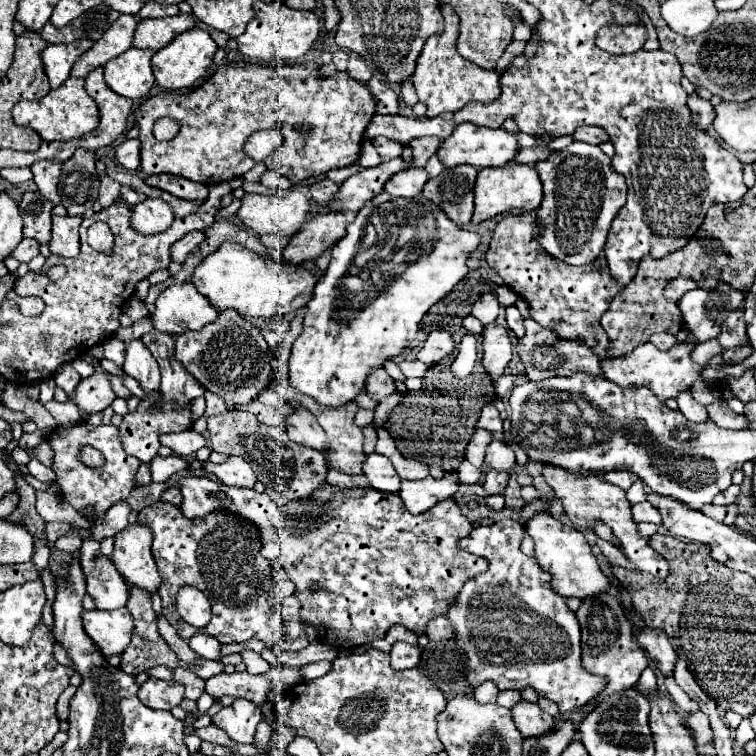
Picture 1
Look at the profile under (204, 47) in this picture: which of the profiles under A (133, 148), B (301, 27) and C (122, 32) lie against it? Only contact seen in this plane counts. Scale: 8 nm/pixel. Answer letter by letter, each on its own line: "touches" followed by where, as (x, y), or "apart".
A: apart
B: apart
C: apart

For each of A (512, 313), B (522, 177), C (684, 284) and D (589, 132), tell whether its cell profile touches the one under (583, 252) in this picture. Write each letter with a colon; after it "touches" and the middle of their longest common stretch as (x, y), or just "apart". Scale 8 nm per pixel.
A: apart
B: touches (541, 185)
C: apart
D: touches (586, 142)

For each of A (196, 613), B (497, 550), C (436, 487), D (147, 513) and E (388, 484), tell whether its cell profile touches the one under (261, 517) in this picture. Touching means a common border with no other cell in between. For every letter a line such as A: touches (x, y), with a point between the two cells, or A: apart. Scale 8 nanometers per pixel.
A: apart
B: touches (472, 577)
C: touches (424, 511)
D: touches (239, 515)
E: touches (383, 492)

